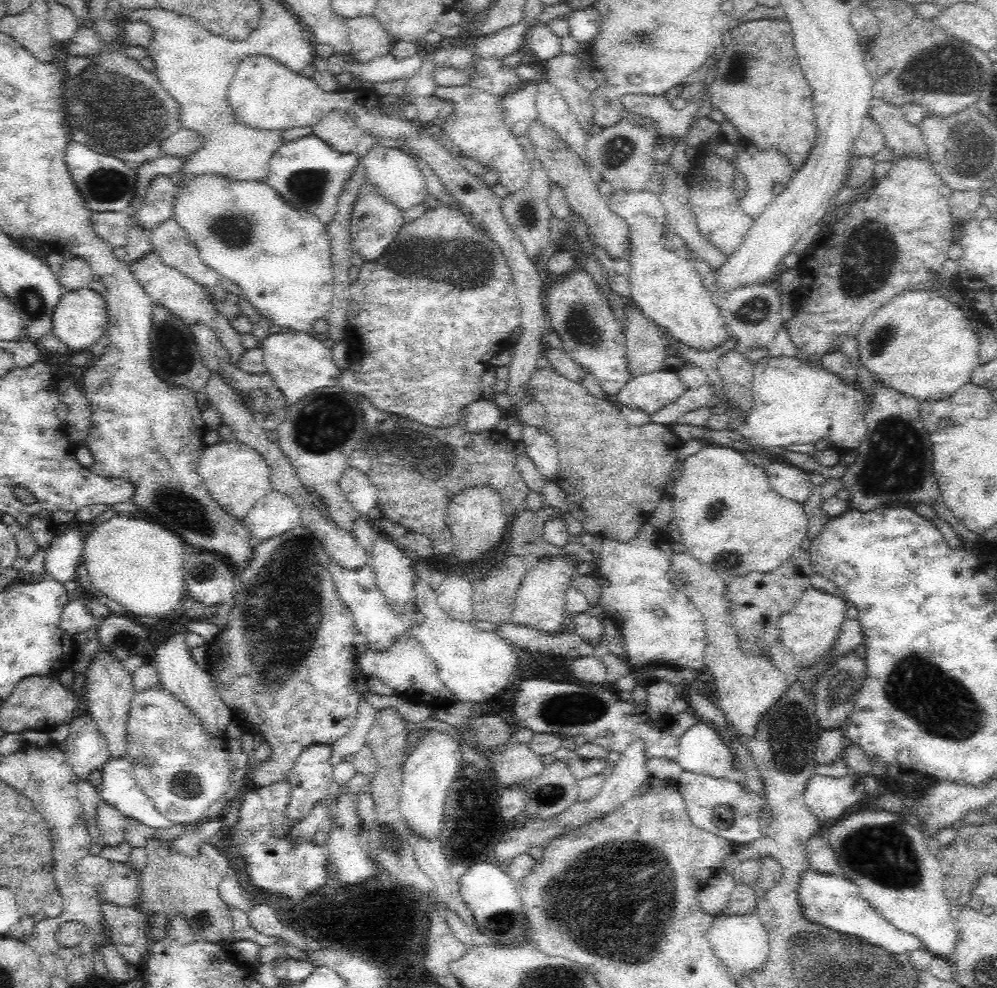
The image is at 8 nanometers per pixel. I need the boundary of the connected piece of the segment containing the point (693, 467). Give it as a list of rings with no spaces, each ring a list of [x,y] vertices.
[[[710,445],[689,456],[682,465],[683,468],[680,472],[680,478],[675,480],[674,486],[670,488],[668,492],[668,496],[672,500],[673,522],[676,522],[676,526],[678,526],[678,530],[682,537],[682,544],[686,546],[686,553],[690,554],[690,556],[694,556],[699,564],[718,572],[720,577],[724,580],[739,575],[746,575],[750,572],[770,573],[776,571],[776,568],[780,568],[780,566],[788,560],[793,551],[800,547],[802,539],[807,537],[808,517],[804,510],[803,503],[788,500],[783,496],[778,495],[769,483],[768,475],[764,468],[750,463],[750,461],[742,455],[741,451],[737,451],[730,447]]]

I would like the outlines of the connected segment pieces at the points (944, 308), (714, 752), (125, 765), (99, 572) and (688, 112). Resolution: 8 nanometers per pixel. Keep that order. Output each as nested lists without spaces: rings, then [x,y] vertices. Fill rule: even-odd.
[[[934,289],[896,296],[875,310],[855,336],[864,372],[872,374],[884,387],[920,403],[948,398],[971,382],[971,372],[979,364],[978,337],[960,308],[958,301],[945,299]]]
[[[698,722],[679,737],[676,762],[686,772],[697,772],[714,778],[732,775],[734,754],[711,724]]]
[[[109,757],[101,769],[101,799],[118,809],[122,815],[150,826],[172,828],[175,823],[160,814],[154,803],[139,789],[129,759]]]
[[[122,514],[100,523],[85,538],[82,564],[92,586],[136,616],[162,616],[180,606],[186,596],[184,542],[176,534]]]
[[[700,92],[700,96],[691,104],[684,106],[682,110],[672,108],[671,102],[665,96],[627,95],[622,100],[622,105],[630,113],[640,116],[648,116],[658,130],[658,136],[668,137],[680,141],[688,134],[692,126],[692,120],[703,104],[707,93]]]

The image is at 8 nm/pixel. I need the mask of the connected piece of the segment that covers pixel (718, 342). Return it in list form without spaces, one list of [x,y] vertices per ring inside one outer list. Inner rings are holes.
[[[615,190],[608,198],[609,208],[628,224],[628,255],[630,270],[627,273],[630,282],[630,296],[634,303],[657,326],[663,328],[671,338],[696,350],[714,350],[720,348],[729,338],[726,323],[719,308],[713,303],[705,284],[706,275],[699,272],[696,264],[677,250],[668,249],[664,244],[662,230],[668,224],[666,210],[658,194],[648,191]]]

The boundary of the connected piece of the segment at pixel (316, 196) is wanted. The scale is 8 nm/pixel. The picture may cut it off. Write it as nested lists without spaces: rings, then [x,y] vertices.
[[[315,135],[304,136],[283,144],[274,152],[269,160],[265,183],[296,210],[314,214],[320,223],[327,226],[335,218],[344,184],[352,176],[359,161],[357,154],[337,152]]]

